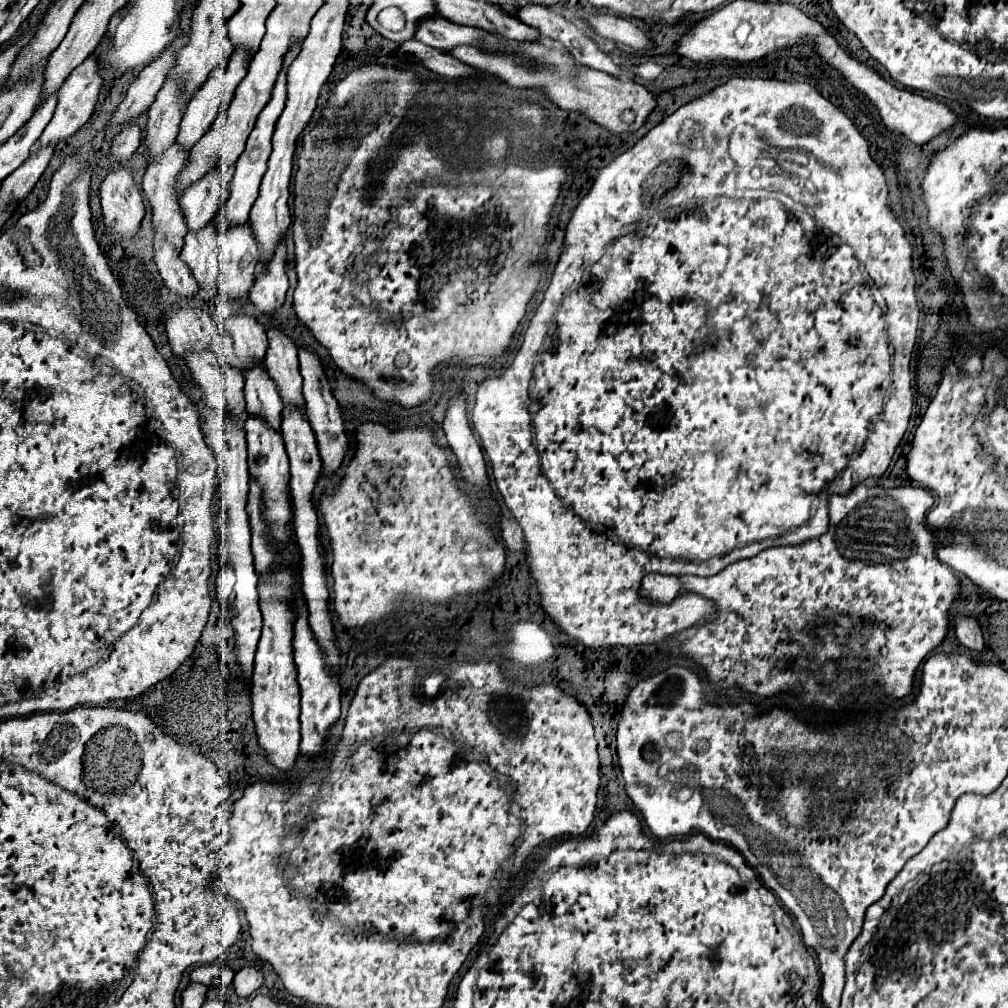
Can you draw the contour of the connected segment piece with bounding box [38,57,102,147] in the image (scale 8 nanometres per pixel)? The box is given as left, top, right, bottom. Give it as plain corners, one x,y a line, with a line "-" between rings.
88,57
82,65
78,65
70,77
66,79
66,83
60,87
58,91
58,105
54,109
54,117
52,121
46,125
44,133
40,135
38,139
38,145
40,147
48,147
48,145
58,145
60,141
72,137
92,115
94,111
94,105
96,105
96,99
98,99
98,91
100,91
100,85
102,85
102,79
100,79
100,73
98,73
98,65
96,65
96,59
94,57

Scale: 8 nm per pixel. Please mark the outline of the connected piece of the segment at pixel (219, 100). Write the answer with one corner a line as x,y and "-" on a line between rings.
236,49
236,53
232,53
228,65
224,65
224,67
220,65
220,67
216,67
216,69
212,71
212,75
208,77
208,81
206,81
206,83
200,87
200,91
194,95
192,103
188,103
188,107
186,107
186,111
184,111
184,117
182,117
182,121
180,121
180,131
178,131
178,135
176,135
176,143
180,143
182,147
192,149
194,143
212,127
216,115
218,115
224,107
228,107
230,99
234,97
234,91
236,91
238,83
240,83
240,81
244,79
244,75
246,75
244,59
248,59
248,53
242,51
242,49

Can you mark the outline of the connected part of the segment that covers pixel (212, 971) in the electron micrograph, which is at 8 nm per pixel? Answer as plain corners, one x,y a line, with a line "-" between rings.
202,965
196,967
190,975
190,979
194,983
202,983
202,985
212,985
212,981
220,975
220,965

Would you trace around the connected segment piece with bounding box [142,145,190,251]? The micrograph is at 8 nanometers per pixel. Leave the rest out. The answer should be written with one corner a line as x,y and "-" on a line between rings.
172,145
170,149
166,149
162,153
162,157
154,163
148,165
146,173
144,173
144,181
142,181
142,189
152,205
152,227
156,233
164,235
164,239
168,239
168,243
172,243
178,251
184,243
184,235
188,233
186,229
186,221
184,221
184,215
180,211
180,205
178,205
178,195
174,193
174,179
176,175
180,173
180,169
186,165
188,161
188,151
182,151
178,145

